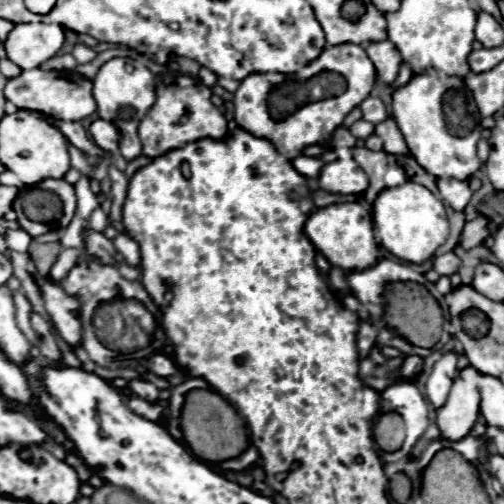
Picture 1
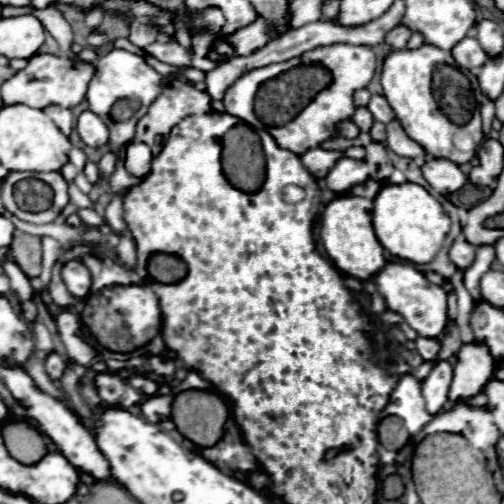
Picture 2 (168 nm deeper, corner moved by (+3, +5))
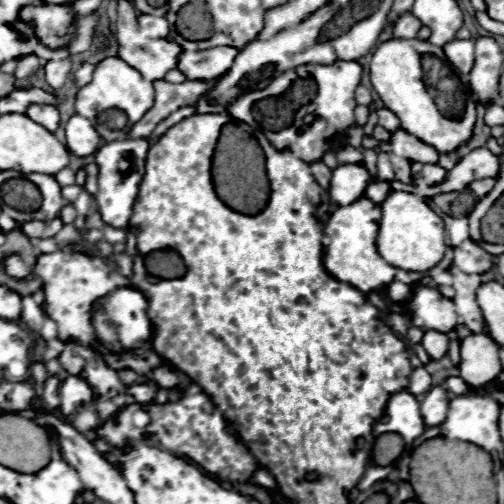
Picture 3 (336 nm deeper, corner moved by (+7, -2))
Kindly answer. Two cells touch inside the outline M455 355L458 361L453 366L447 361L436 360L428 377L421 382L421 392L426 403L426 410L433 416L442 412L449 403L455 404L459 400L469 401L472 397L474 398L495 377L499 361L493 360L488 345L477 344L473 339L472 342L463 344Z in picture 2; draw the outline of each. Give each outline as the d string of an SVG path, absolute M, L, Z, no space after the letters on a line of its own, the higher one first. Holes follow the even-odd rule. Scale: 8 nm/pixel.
M475 339L462 345L455 354L458 358L452 369L452 383L449 390L449 403L459 400L469 401L482 392L486 384L495 377L499 361L493 360L486 344L477 344Z
M436 360L432 370L421 382L421 392L424 396L428 413L436 416L449 404L449 390L452 383L451 363Z

